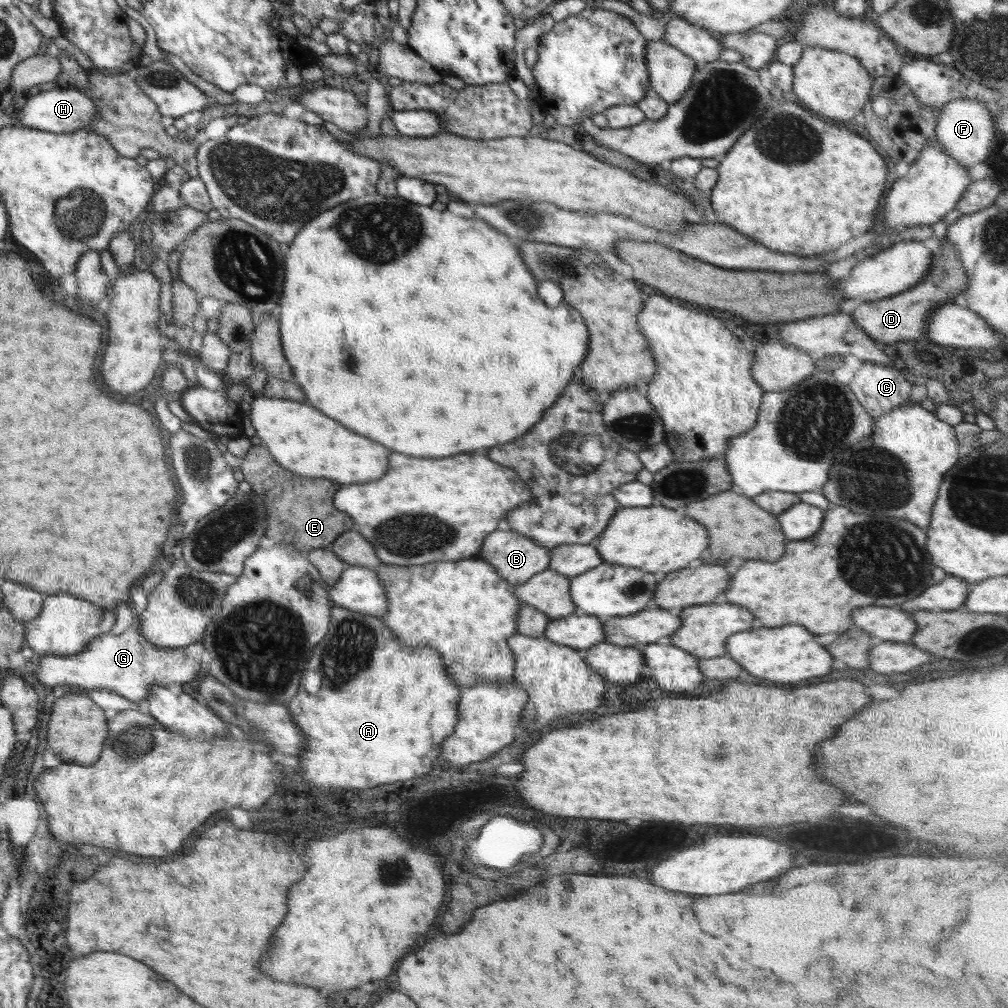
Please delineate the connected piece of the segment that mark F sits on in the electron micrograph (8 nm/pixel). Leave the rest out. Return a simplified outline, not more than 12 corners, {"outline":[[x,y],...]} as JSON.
{"outline":[[952,100],[934,130],[956,163],[971,168],[991,152],[990,110]]}

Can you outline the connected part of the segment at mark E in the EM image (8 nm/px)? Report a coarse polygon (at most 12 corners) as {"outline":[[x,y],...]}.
{"outline":[[266,445],[239,466],[266,536],[302,554],[354,528],[340,484],[284,470]]}

